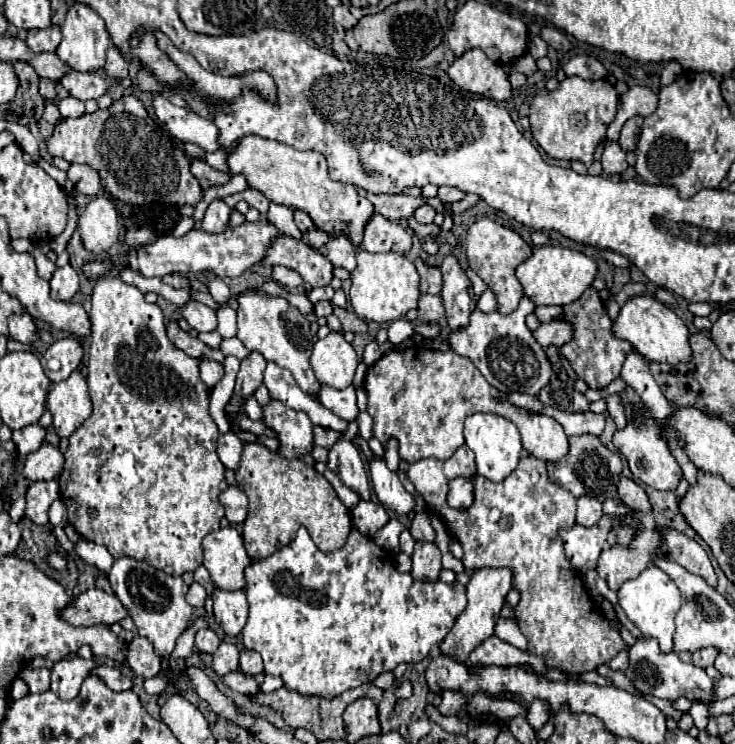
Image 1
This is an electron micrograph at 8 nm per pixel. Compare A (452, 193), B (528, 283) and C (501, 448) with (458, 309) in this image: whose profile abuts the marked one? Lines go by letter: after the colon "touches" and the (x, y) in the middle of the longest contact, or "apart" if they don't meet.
A: apart
B: apart
C: apart

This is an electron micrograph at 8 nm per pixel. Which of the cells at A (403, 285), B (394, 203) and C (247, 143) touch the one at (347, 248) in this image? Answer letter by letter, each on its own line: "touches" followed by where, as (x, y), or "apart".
A: touches (355, 261)
B: apart
C: touches (347, 237)

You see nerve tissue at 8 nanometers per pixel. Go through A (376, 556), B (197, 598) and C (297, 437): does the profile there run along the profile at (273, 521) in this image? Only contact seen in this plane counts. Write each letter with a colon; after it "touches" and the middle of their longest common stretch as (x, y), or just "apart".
A: touches (310, 538)
B: apart
C: touches (286, 457)

